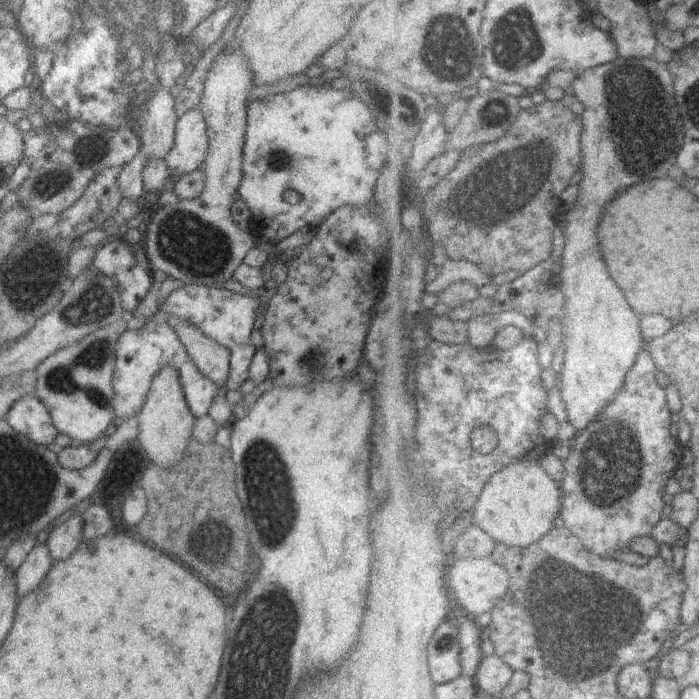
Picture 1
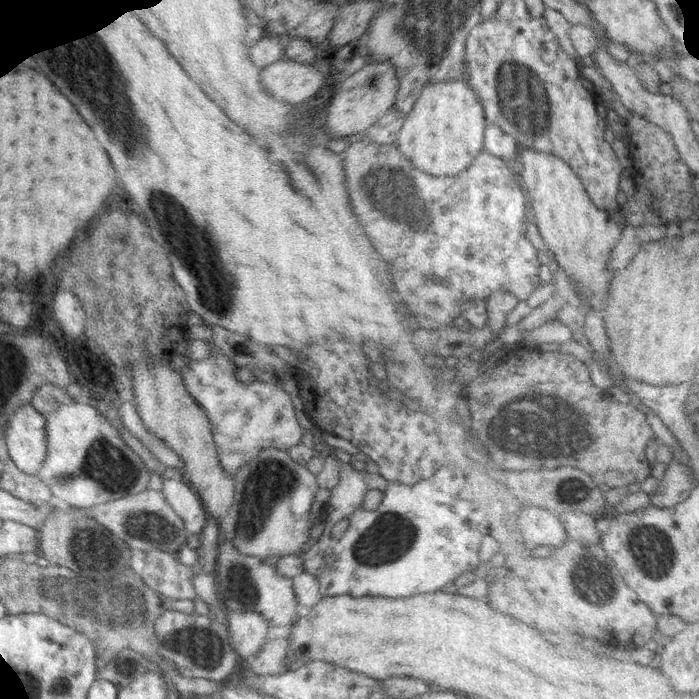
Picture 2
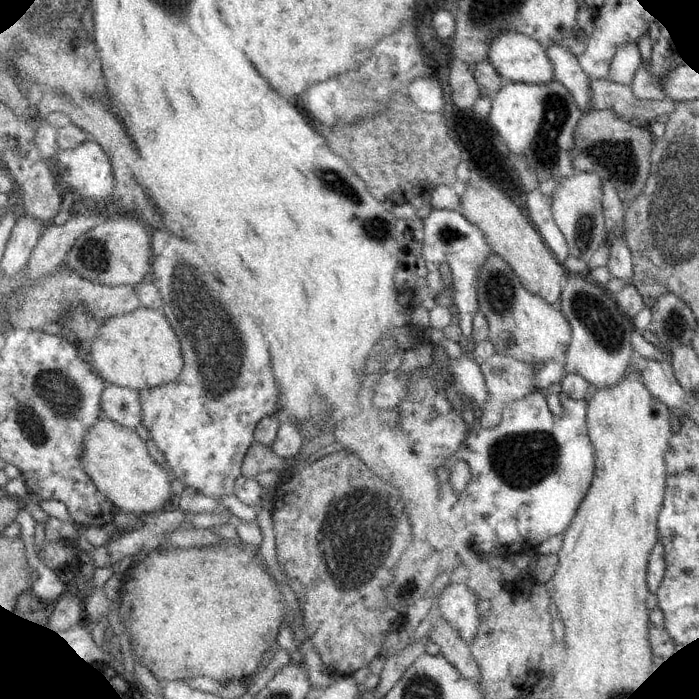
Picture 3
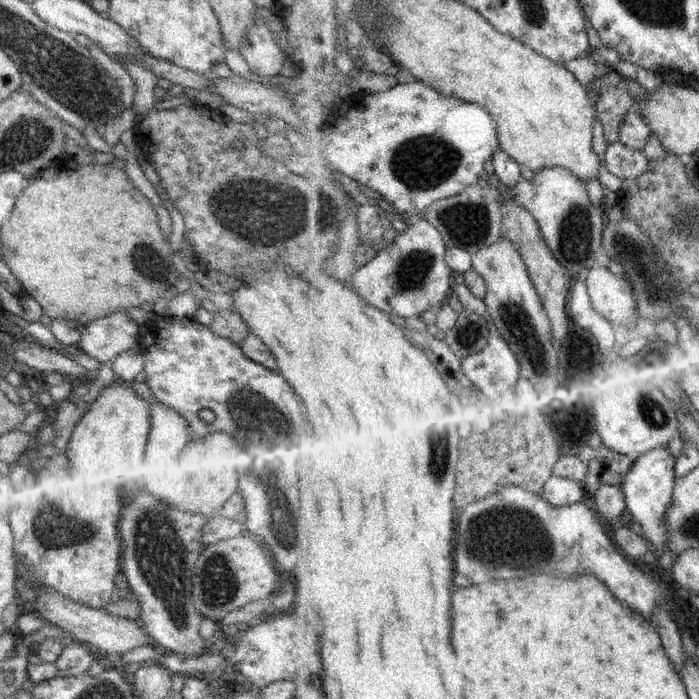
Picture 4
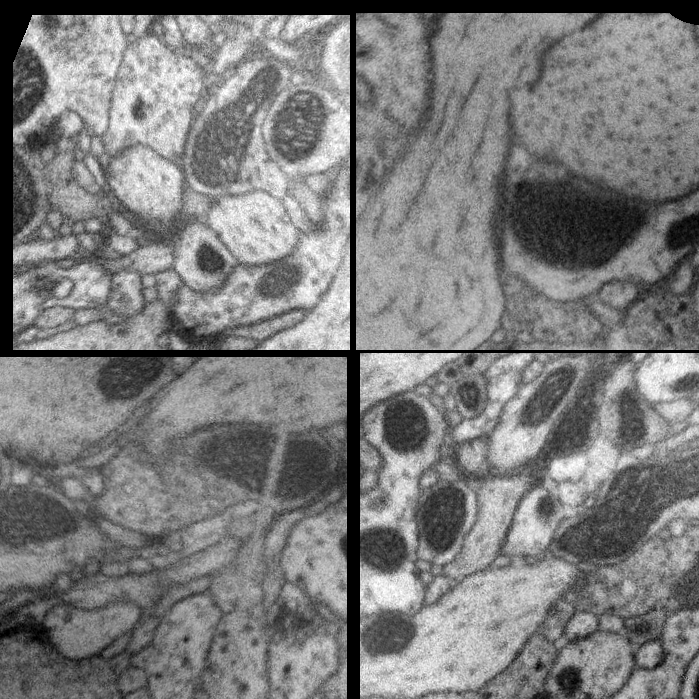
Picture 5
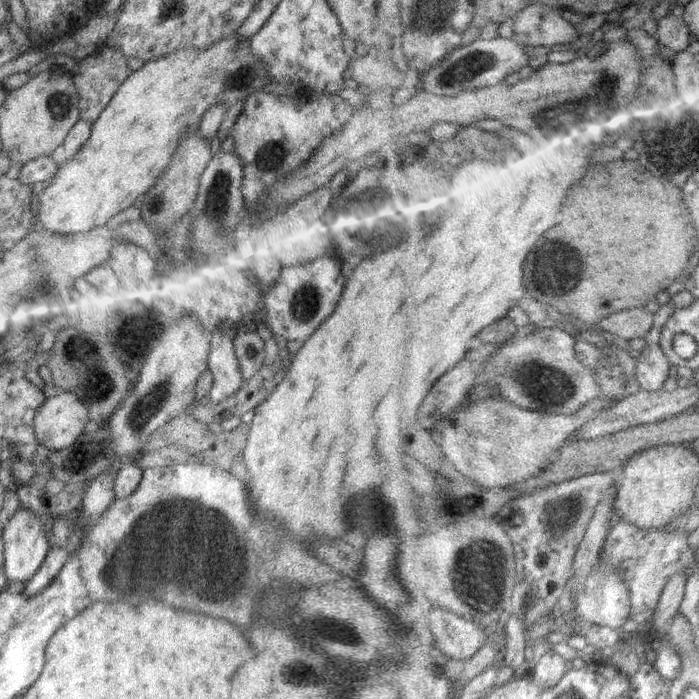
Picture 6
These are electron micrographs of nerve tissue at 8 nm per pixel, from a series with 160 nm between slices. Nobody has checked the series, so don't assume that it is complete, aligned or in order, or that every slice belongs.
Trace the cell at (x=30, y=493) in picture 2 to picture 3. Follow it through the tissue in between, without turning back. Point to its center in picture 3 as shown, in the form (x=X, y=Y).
(x=619, y=97)

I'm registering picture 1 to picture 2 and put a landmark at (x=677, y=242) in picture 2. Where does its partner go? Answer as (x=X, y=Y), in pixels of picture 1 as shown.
(x=691, y=310)

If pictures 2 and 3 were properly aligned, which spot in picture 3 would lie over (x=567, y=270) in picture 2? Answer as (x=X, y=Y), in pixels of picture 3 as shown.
(x=187, y=509)

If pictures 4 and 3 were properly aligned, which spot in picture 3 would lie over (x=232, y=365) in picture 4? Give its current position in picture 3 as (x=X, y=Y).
(x=238, y=426)

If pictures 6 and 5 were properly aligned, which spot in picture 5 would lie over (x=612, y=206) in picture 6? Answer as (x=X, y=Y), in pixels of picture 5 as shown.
(x=54, y=420)

